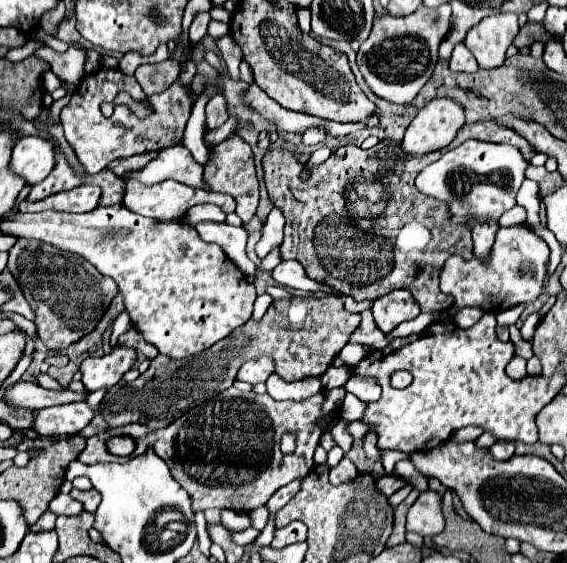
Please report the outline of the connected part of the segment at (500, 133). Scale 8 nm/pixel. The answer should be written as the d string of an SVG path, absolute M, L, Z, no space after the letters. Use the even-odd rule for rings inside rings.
M480 119L476 123L466 123L456 139L454 139L454 147L462 145L466 139L478 139L478 141L490 141L490 143L508 143L508 145L516 145L522 151L522 157L526 161L532 159L532 155L536 153L536 149L524 139L520 137L514 129L510 127L502 127L498 125L494 119Z

